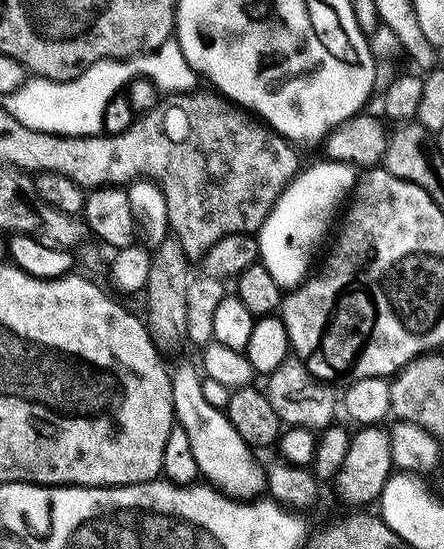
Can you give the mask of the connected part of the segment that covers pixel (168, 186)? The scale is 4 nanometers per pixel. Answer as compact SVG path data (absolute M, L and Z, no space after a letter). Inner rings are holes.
M193 91L169 96L165 100L168 101L165 105L160 105L157 109L150 110L145 117L137 116L133 120L132 126L121 133L97 135L95 137L68 137L68 145L72 145L72 149L68 149L68 153L64 153L64 169L58 170L55 176L63 180L73 181L76 185L81 185L84 191L103 189L105 187L124 187L133 181L141 179L152 181L160 188L162 195L166 199L169 230L182 243L182 247L186 250L186 255L193 259L202 259L206 255L206 251L210 251L210 247L214 247L214 243L218 243L218 239L222 239L226 235L238 235L239 233L259 234L262 223L270 215L272 208L276 206L276 200L280 198L282 191L295 179L297 173L301 172L300 157L292 150L295 149L293 142L289 141L287 137L282 137L279 133L269 131L259 120L238 111L237 106L233 105L231 101L225 99L221 94L215 91L200 92Z

